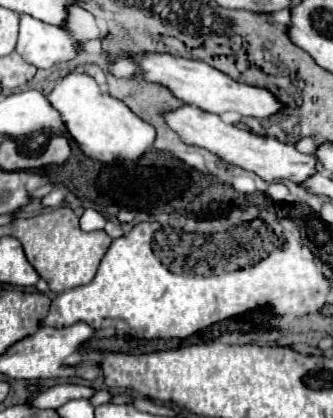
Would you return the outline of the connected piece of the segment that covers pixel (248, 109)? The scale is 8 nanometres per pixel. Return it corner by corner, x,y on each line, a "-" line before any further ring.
144,54
140,56
140,62
130,62
130,60
118,60
116,64
110,66
114,76
132,76
136,68
142,68
146,78
170,88
178,98
188,102
190,106
208,110
212,114
222,114
222,112
238,112
242,116
252,116
252,118
270,118
272,114
278,114
284,104
274,96
270,88
258,88
252,84
242,84
230,78
228,74
200,62
200,60
184,60
176,58
170,54

